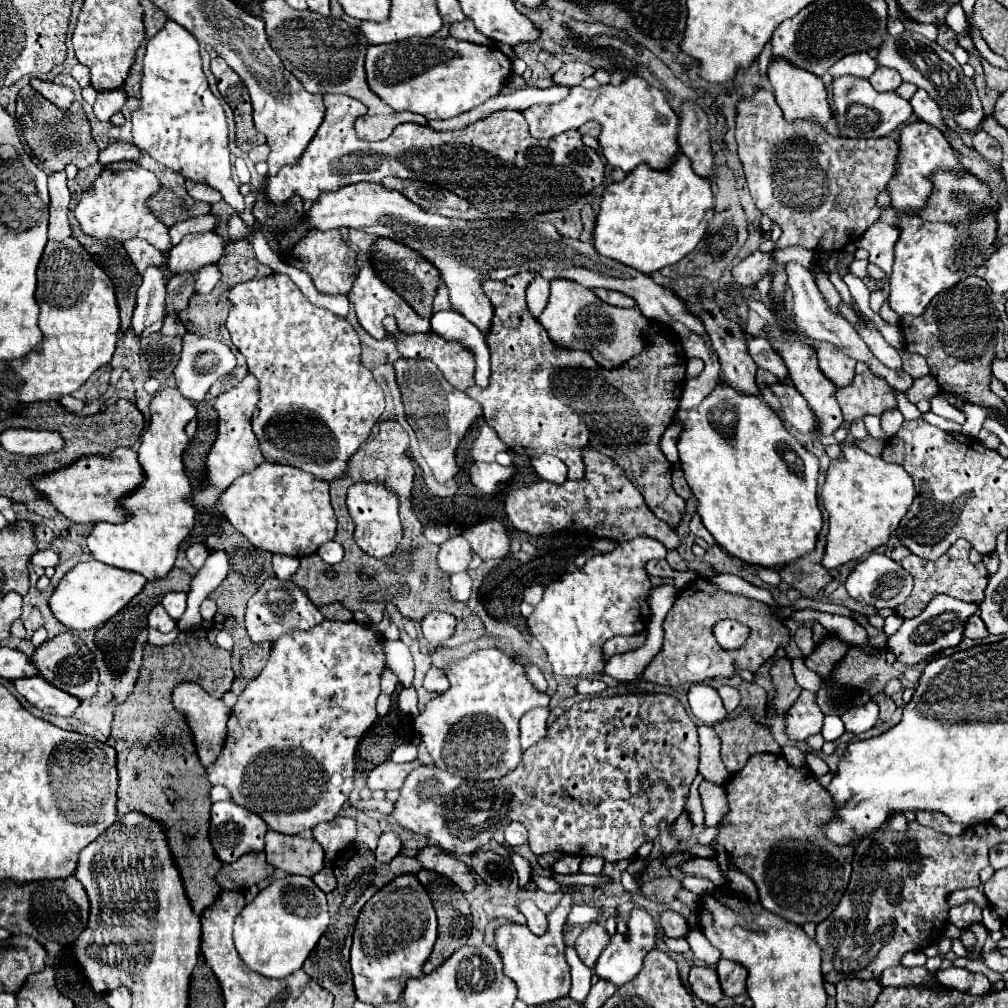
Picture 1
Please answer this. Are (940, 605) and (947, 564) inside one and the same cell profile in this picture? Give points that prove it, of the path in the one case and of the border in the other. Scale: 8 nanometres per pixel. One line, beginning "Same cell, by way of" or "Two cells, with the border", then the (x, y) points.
Two cells, with the border (904, 619), (919, 616), (927, 608), (928, 603), (936, 595), (941, 594), (952, 596), (963, 602), (974, 602), (978, 605)

